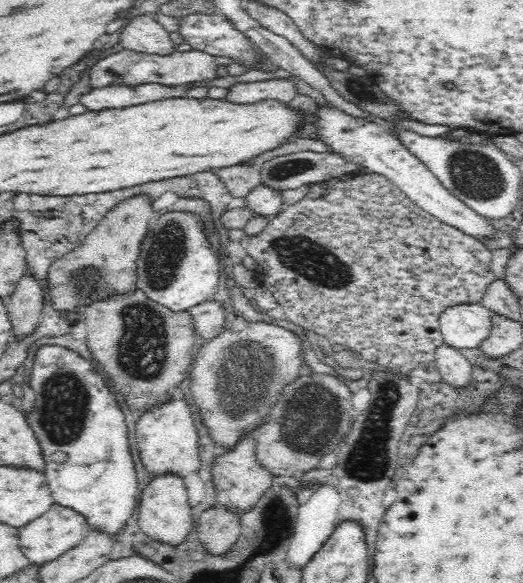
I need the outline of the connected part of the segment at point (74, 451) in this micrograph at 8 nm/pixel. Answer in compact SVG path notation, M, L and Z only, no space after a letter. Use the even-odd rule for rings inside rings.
M42 346L36 351L34 364L28 370L28 381L27 385L34 391L34 404L26 418L42 449L42 473L47 492L54 503L78 513L86 521L89 531L116 535L134 514L139 499L130 437L117 398L114 400L92 362L58 346Z

